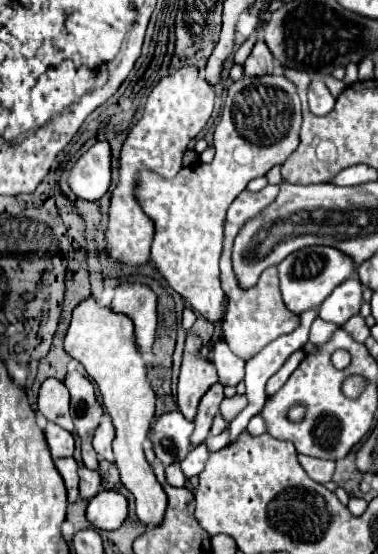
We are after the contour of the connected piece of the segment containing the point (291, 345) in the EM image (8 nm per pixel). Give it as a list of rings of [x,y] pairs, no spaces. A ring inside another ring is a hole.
[[[317,309],[305,311],[305,313],[301,315],[301,325],[297,327],[297,331],[293,331],[293,333],[289,333],[289,335],[277,337],[275,341],[271,341],[269,345],[265,345],[255,357],[251,357],[251,359],[247,361],[247,367],[245,367],[245,385],[247,385],[247,399],[249,399],[249,405],[231,421],[231,441],[235,441],[235,437],[247,427],[249,419],[251,419],[255,413],[259,413],[259,411],[263,409],[267,401],[267,395],[265,395],[265,383],[267,383],[267,379],[269,379],[273,373],[277,373],[277,371],[281,369],[281,365],[287,361],[287,357],[289,357],[291,353],[295,353],[297,349],[303,349],[303,345],[307,343],[309,327],[311,327],[311,323],[313,323],[315,317],[317,317]]]

